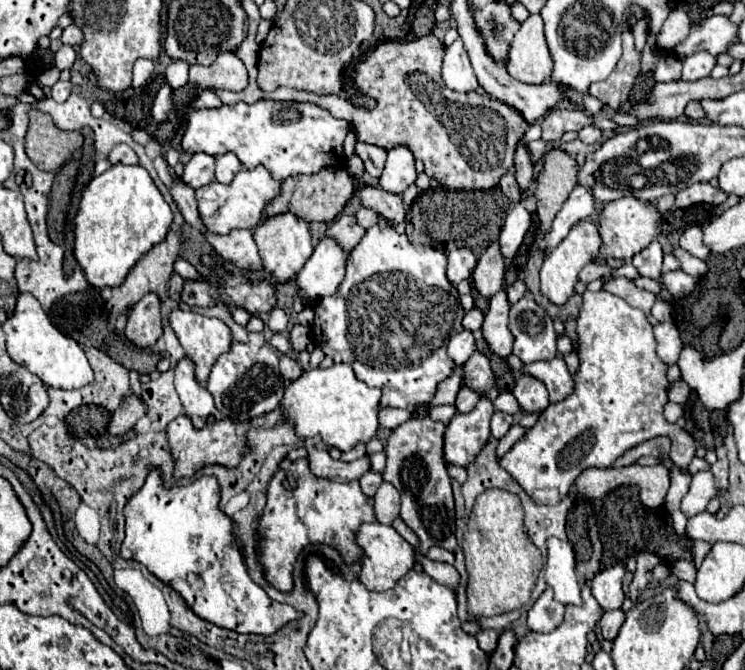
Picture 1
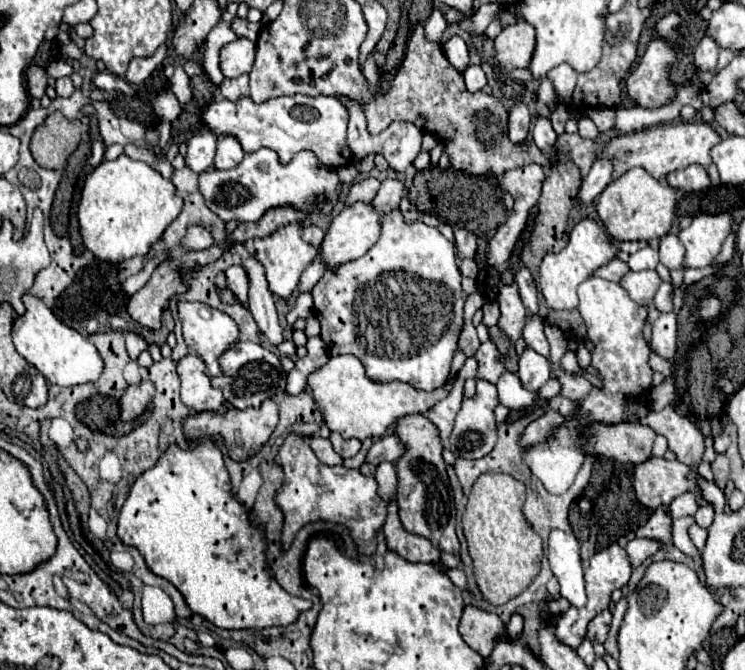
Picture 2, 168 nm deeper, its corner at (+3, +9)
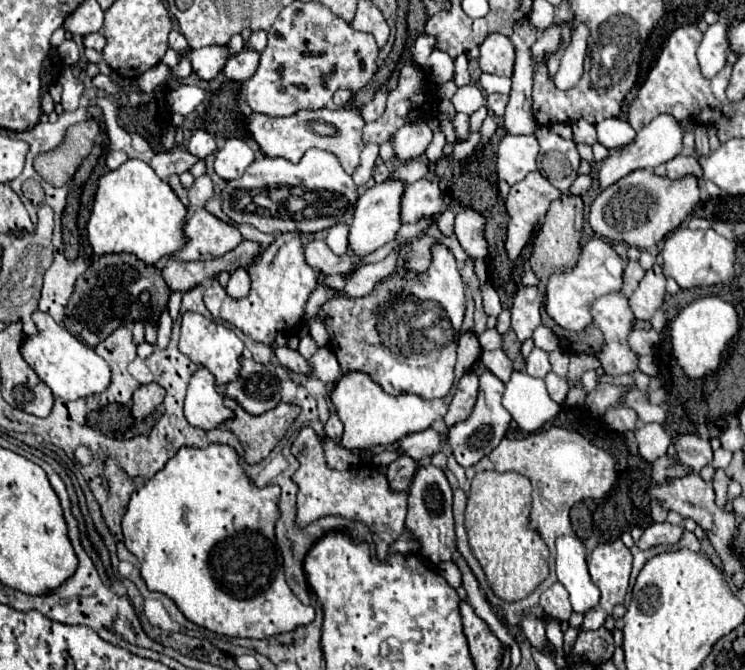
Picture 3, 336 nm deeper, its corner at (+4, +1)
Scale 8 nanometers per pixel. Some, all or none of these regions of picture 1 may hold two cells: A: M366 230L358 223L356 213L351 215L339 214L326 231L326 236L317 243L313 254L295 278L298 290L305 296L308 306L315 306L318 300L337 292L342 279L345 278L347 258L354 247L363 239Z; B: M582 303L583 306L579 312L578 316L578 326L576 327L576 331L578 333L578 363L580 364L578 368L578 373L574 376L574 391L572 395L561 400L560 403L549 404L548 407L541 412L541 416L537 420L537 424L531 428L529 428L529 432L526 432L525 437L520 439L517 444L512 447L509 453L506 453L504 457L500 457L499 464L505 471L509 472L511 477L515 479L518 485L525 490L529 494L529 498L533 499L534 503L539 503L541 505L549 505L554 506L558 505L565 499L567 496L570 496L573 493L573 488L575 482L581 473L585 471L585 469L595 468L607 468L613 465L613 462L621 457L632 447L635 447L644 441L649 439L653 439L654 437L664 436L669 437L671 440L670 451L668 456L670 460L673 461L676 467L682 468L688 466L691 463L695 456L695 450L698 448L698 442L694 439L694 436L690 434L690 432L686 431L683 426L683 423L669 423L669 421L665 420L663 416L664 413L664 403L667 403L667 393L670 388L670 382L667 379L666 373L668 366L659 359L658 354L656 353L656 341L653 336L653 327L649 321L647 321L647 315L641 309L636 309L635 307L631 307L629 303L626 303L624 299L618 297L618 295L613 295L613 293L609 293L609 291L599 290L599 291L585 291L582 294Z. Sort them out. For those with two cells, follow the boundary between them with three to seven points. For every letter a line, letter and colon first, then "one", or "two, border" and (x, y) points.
A: two, border (326, 236), (332, 236), (344, 248), (350, 251)
B: one

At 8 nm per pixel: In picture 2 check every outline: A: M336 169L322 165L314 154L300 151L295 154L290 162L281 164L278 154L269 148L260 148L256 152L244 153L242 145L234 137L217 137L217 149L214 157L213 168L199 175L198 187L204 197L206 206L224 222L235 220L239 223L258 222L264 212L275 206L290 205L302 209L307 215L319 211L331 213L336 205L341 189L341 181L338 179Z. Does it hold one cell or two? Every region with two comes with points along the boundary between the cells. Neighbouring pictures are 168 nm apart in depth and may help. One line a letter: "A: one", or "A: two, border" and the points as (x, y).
A: two, border (245, 153), (243, 158), (234, 167), (225, 169), (213, 168)

